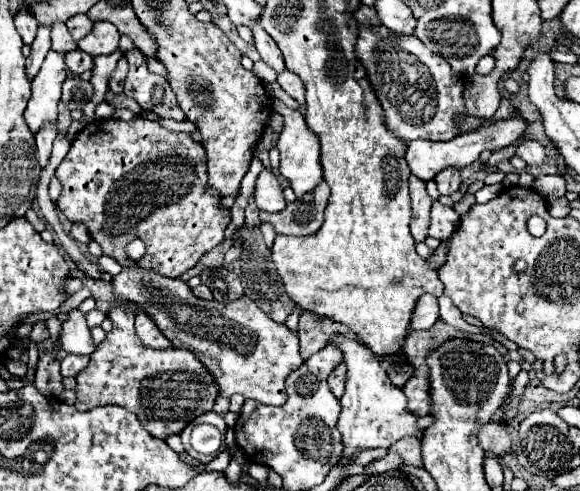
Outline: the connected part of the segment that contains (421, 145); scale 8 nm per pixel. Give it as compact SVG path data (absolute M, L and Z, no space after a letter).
M511 116L507 120L497 120L497 122L485 122L483 128L477 128L475 132L467 132L467 134L459 134L447 142L433 142L433 140L413 140L407 144L407 162L411 162L411 172L413 176L417 176L421 182L429 182L433 180L441 170L445 168L465 168L469 164L473 164L479 154L483 150L499 150L505 148L509 144L513 144L527 128L527 122L523 120L523 116Z

